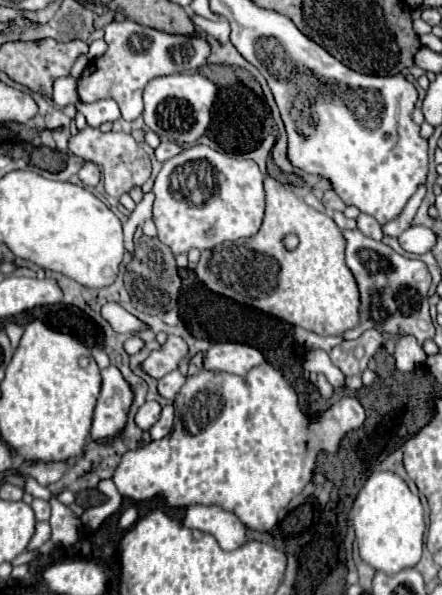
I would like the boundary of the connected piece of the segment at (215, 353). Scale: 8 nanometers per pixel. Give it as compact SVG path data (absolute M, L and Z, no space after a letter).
M226 341L226 343L214 343L206 351L204 369L244 375L244 373L248 373L250 369L254 369L256 365L262 365L262 363L266 363L266 359L256 347Z

